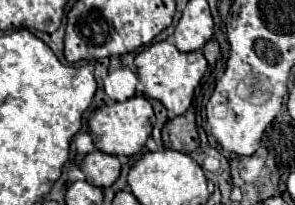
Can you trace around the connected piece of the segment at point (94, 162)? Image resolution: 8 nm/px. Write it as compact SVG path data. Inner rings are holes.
M94 151L84 157L82 171L88 181L96 187L110 187L120 175L120 161L116 155L106 155L102 151Z

